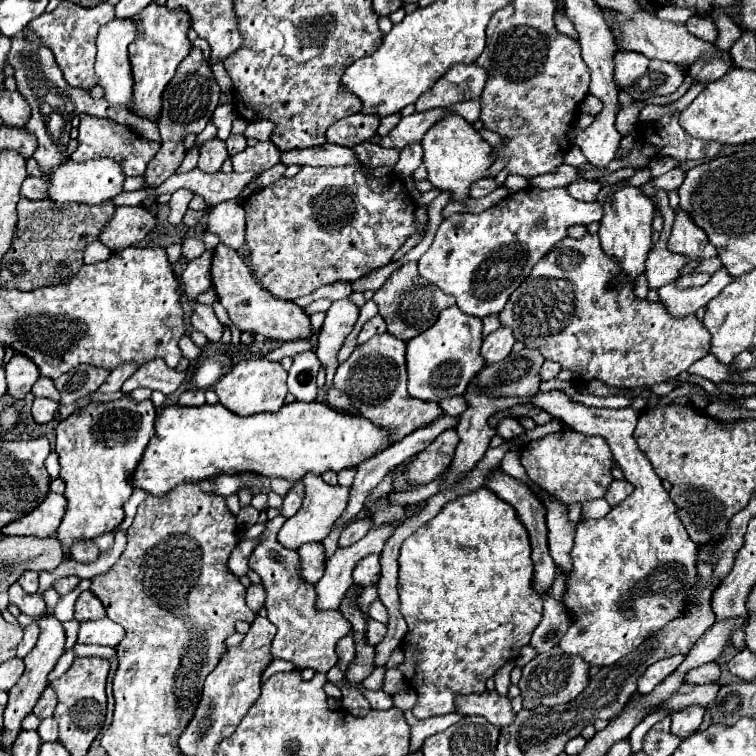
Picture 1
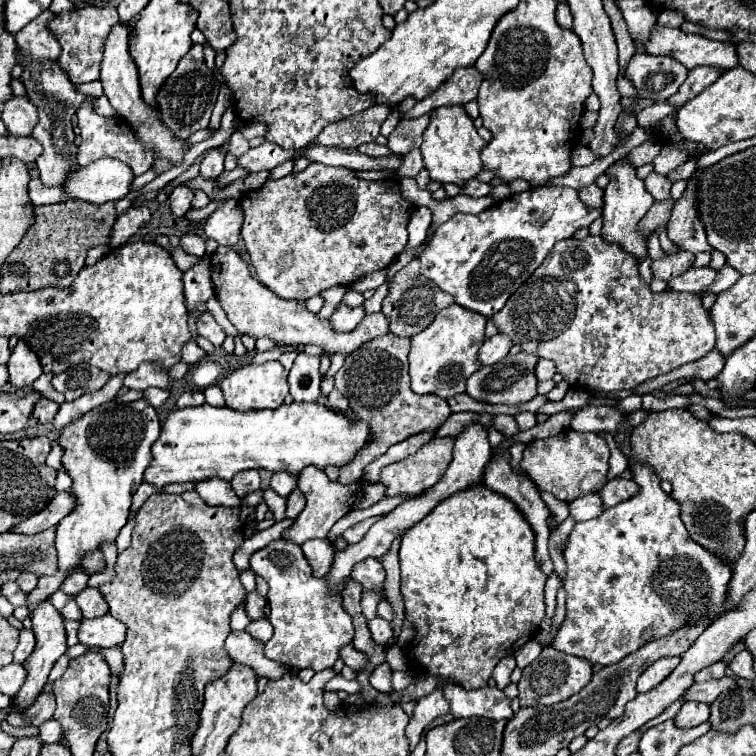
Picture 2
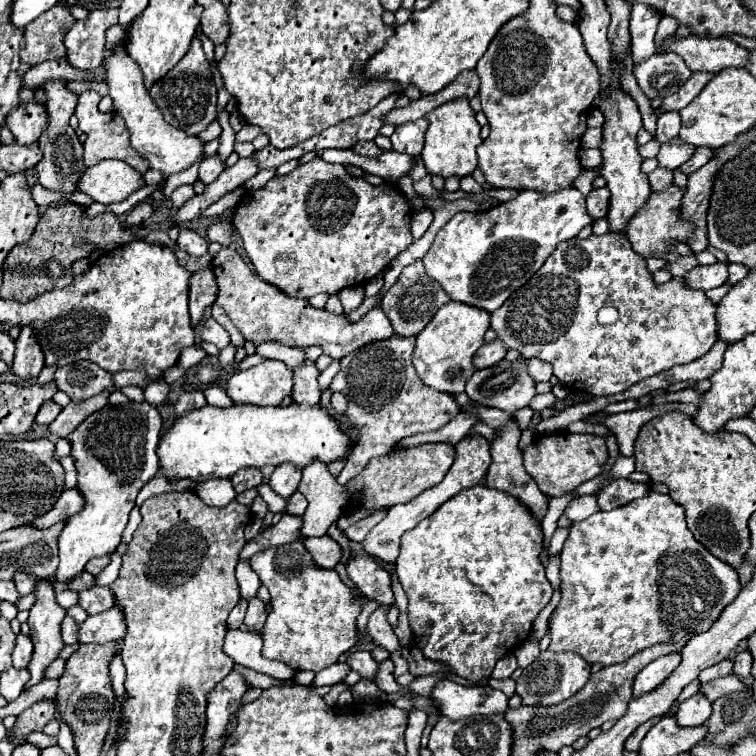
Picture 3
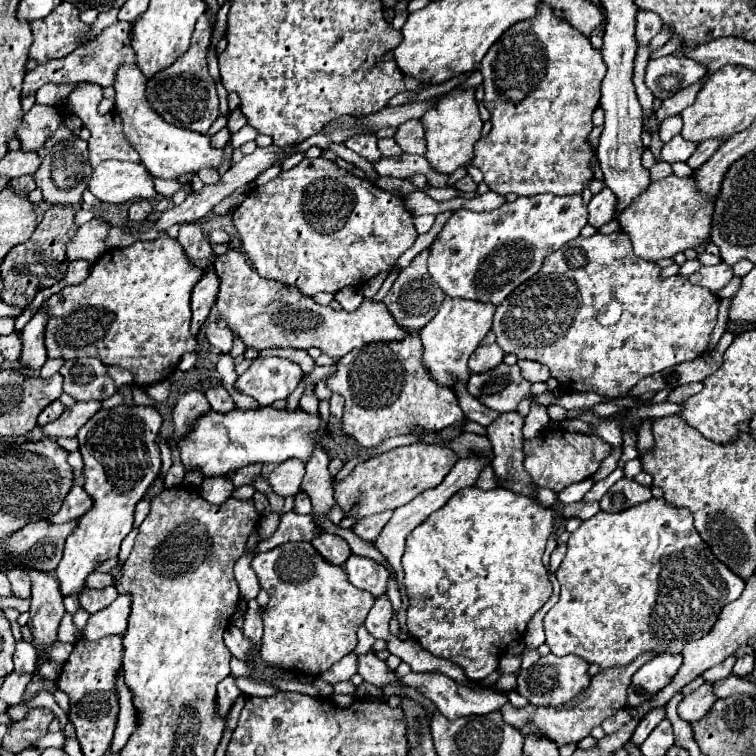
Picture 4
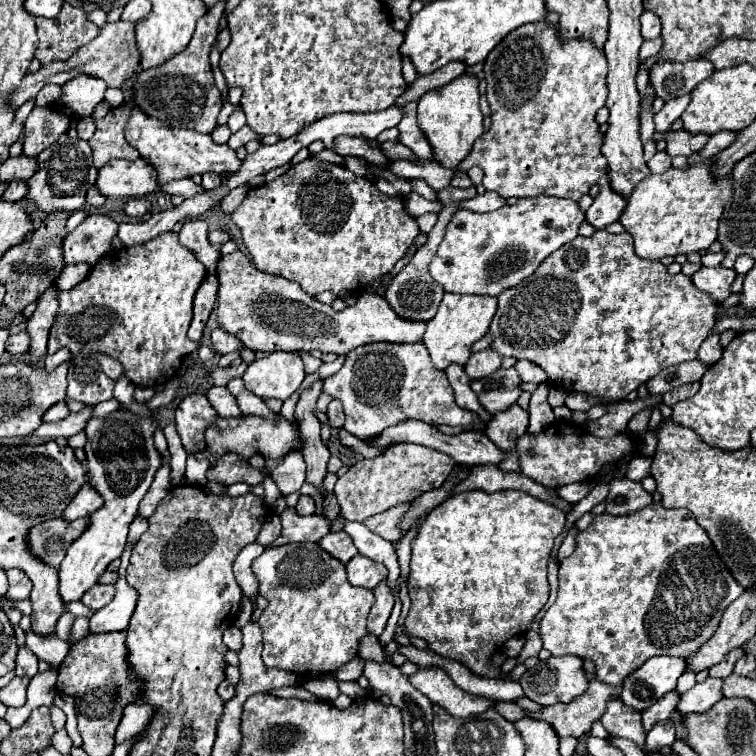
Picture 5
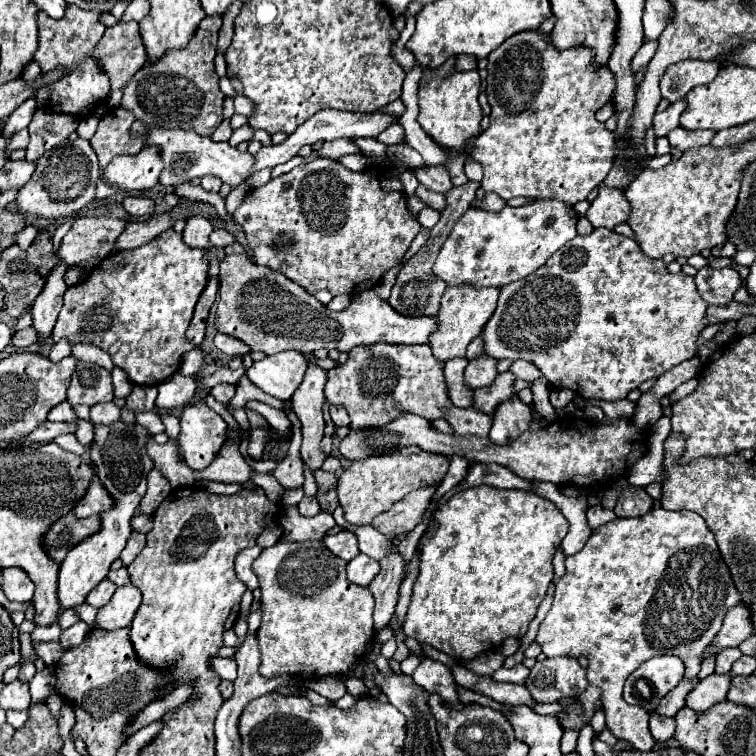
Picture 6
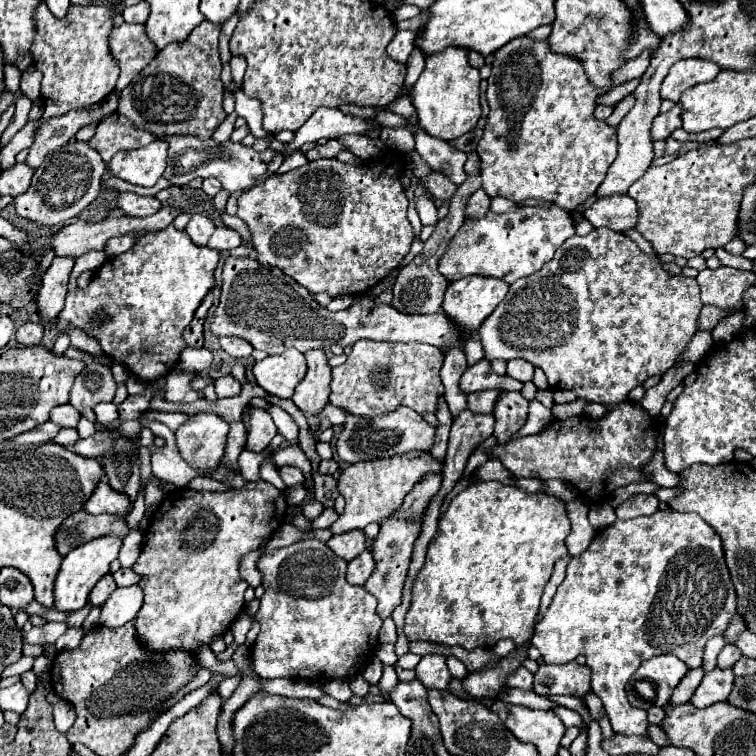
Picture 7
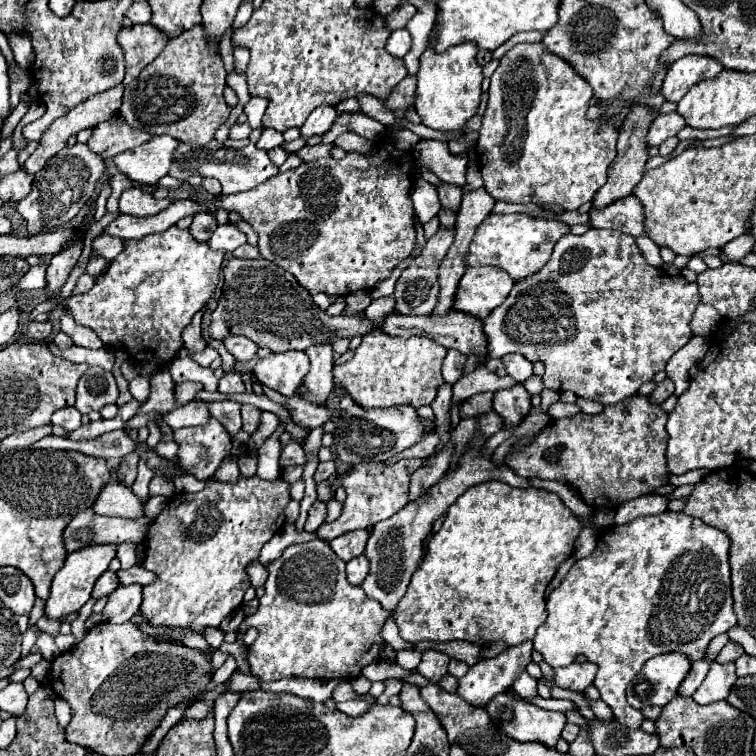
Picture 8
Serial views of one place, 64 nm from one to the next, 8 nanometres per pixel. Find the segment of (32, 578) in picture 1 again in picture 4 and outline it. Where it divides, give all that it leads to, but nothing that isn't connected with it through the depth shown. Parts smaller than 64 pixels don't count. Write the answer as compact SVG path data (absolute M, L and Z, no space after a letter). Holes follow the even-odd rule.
M14 568L8 572L8 580L12 584L12 590L14 590L14 596L18 598L30 598L30 576L20 570L20 568Z

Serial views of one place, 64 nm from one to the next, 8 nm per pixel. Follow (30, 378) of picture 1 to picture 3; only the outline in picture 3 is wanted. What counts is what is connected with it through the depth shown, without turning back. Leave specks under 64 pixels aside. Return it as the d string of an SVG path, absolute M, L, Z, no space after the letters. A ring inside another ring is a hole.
M24 328L16 340L16 356L12 362L12 372L20 380L36 378L44 368L44 354L36 342L32 328Z

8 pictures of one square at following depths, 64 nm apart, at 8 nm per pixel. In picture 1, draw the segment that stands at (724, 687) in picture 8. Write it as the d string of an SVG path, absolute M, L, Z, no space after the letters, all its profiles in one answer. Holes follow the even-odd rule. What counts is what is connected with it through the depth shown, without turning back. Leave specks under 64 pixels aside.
M690 706L682 712L676 712L672 716L672 734L680 736L680 738L688 738L690 734L694 734L700 724L702 724L702 716L704 716L704 708L700 706Z

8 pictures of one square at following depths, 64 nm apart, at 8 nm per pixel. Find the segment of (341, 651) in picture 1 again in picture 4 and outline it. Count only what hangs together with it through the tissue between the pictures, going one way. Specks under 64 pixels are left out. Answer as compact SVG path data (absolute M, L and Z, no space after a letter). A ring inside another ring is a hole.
M372 652L358 656L358 674L366 682L370 682L378 688L382 688L384 684L390 684L390 682L400 682L400 678L394 672L390 672L386 668L386 664L382 660L378 660Z

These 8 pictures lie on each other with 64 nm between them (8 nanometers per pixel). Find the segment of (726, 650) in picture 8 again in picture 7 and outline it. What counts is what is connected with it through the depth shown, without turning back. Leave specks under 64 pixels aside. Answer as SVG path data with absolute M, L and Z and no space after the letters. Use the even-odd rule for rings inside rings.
M734 644L724 646L722 652L718 654L718 668L722 668L722 670L724 670L724 668L732 668L734 662L736 662L740 656L742 656L742 652L740 652L738 646L734 646Z

